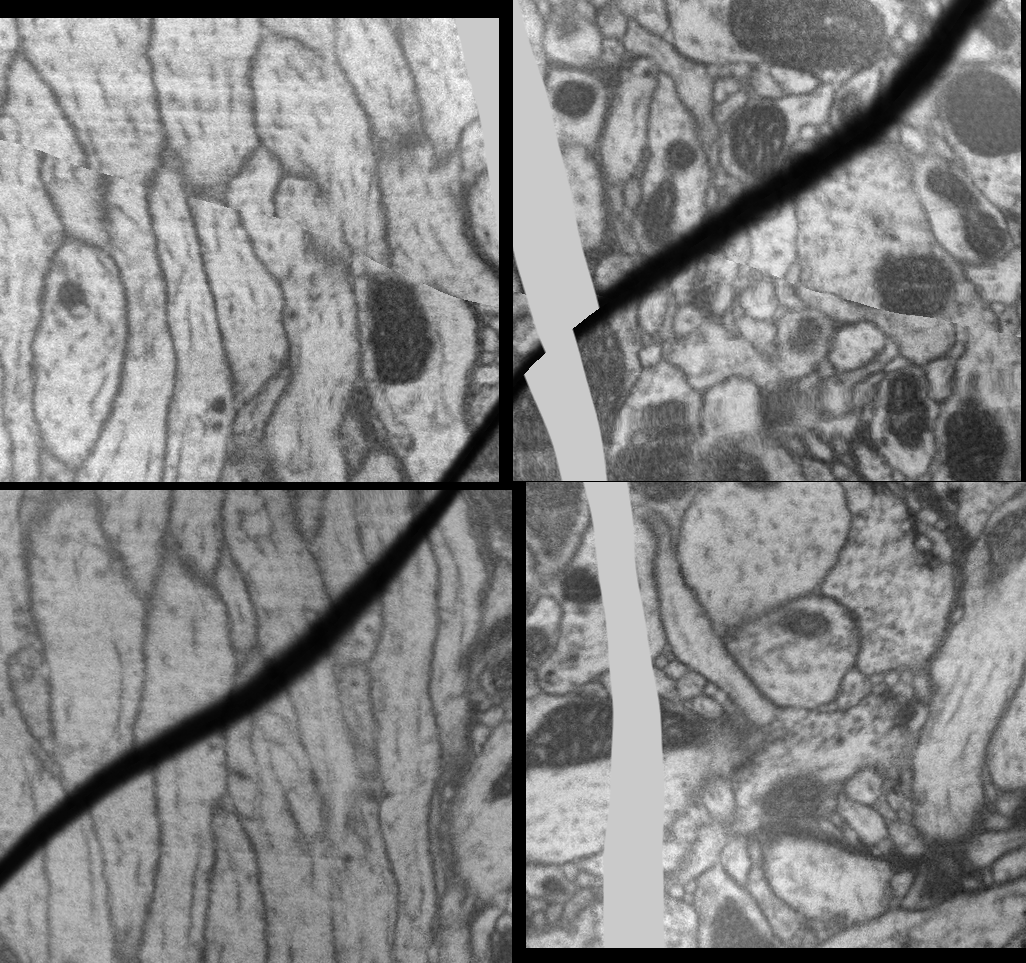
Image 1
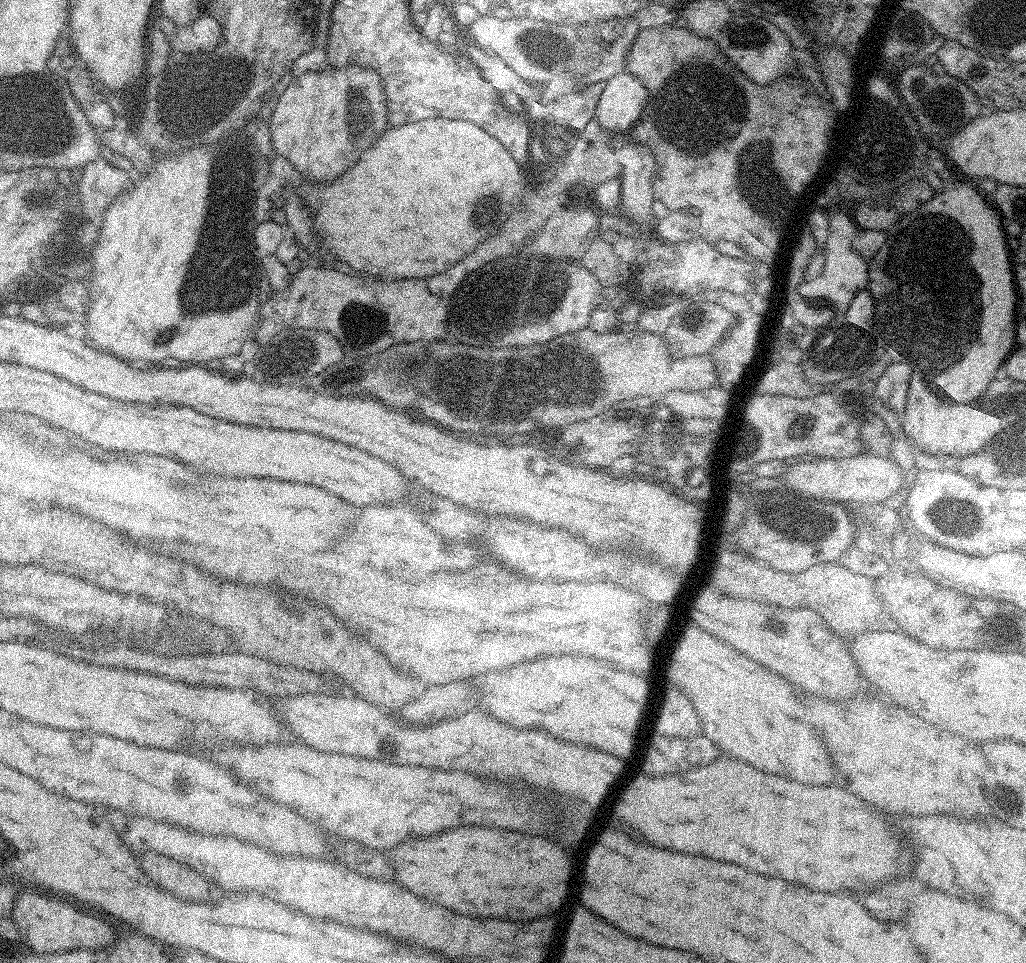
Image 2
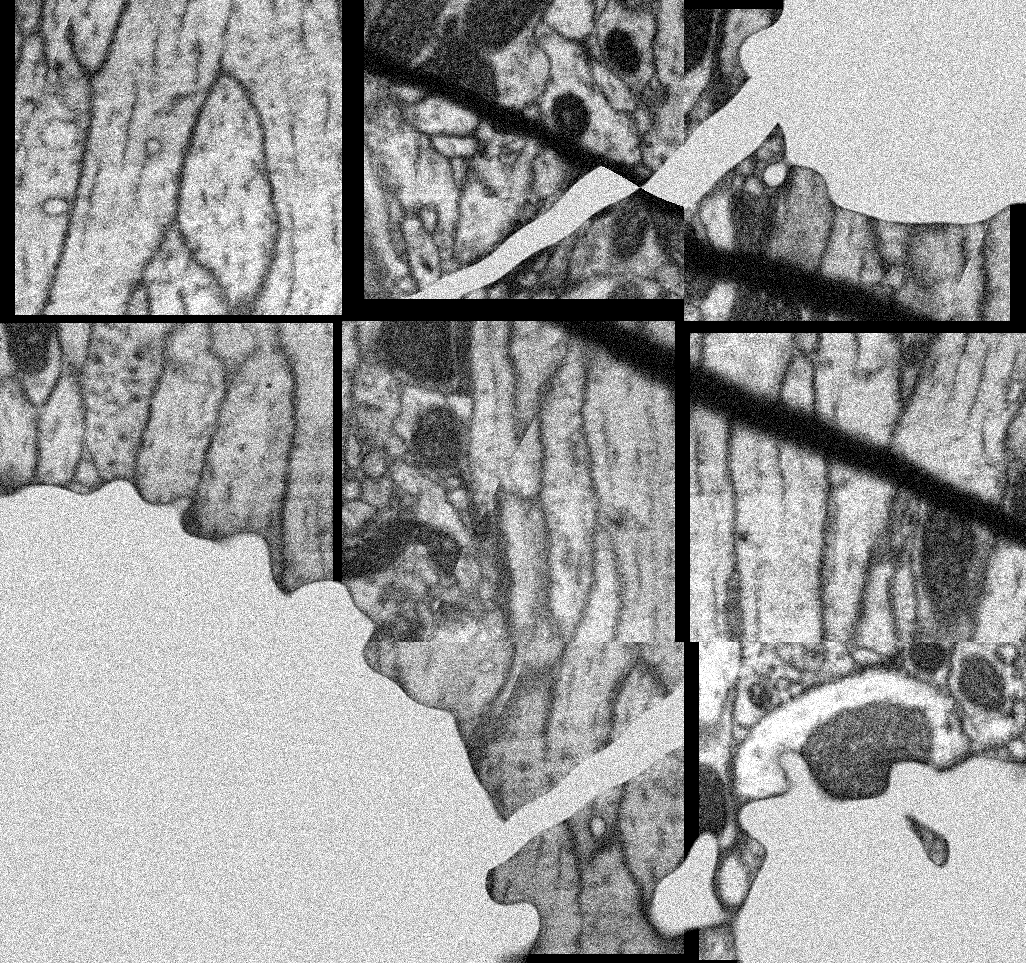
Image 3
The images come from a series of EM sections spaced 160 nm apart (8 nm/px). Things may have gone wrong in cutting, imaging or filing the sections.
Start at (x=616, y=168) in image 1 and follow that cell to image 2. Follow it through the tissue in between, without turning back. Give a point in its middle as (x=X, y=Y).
(x=864, y=481)

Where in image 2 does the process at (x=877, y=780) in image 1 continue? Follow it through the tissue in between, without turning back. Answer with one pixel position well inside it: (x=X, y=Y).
(x=200, y=37)

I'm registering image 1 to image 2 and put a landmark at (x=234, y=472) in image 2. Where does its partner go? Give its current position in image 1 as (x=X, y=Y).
(x=382, y=677)

